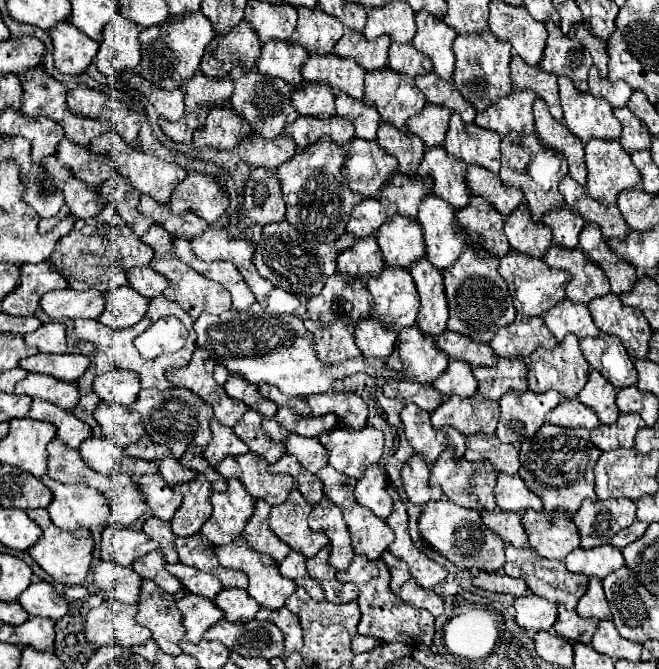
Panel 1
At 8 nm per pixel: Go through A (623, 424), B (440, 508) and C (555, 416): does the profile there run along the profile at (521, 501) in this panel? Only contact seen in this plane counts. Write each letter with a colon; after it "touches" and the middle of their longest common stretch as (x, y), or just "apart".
A: apart
B: apart
C: apart

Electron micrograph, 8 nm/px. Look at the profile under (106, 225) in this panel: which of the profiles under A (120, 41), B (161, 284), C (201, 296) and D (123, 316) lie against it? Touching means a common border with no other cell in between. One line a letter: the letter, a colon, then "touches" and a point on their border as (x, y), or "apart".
A: apart
B: touches (131, 268)
C: touches (149, 247)
D: touches (115, 287)

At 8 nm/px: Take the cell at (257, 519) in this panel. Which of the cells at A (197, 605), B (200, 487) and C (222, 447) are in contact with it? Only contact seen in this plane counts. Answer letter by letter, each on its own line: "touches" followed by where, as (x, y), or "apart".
A: apart
B: apart
C: apart

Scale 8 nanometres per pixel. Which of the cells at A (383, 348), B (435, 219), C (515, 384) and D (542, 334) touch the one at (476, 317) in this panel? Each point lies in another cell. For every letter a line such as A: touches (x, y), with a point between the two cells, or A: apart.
A: apart
B: touches (456, 259)
C: apart
D: touches (502, 328)

